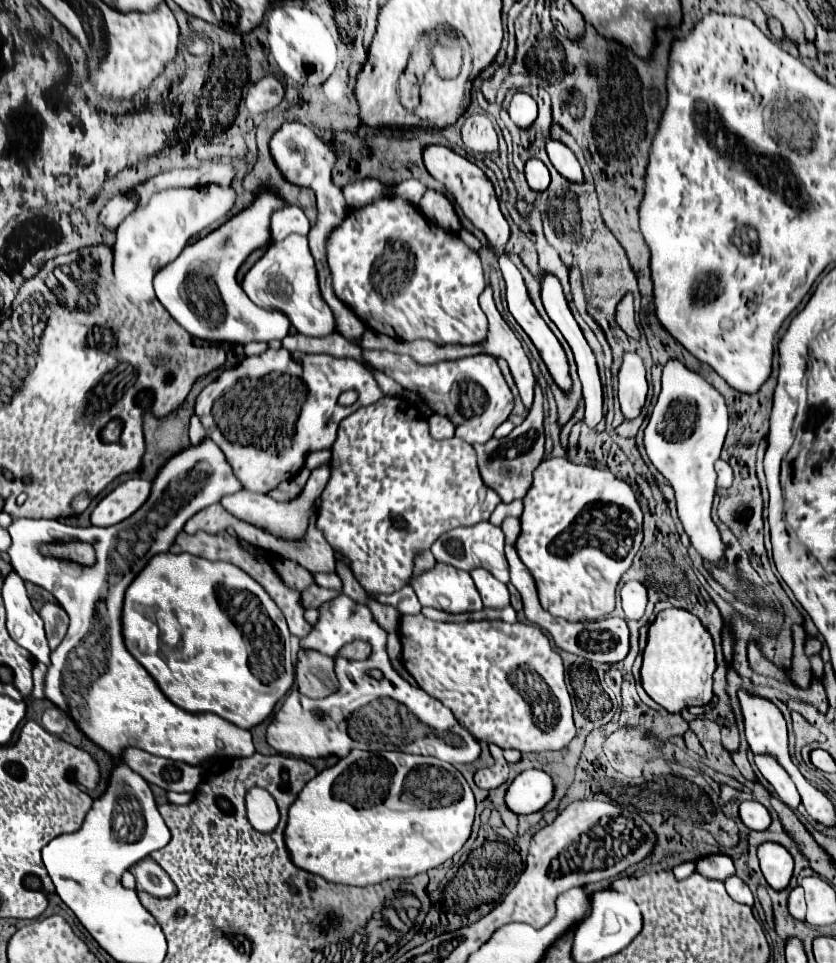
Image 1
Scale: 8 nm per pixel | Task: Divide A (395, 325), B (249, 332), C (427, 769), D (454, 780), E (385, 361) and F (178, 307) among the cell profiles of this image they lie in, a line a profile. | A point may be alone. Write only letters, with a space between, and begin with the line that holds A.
A
B F
C D
E

